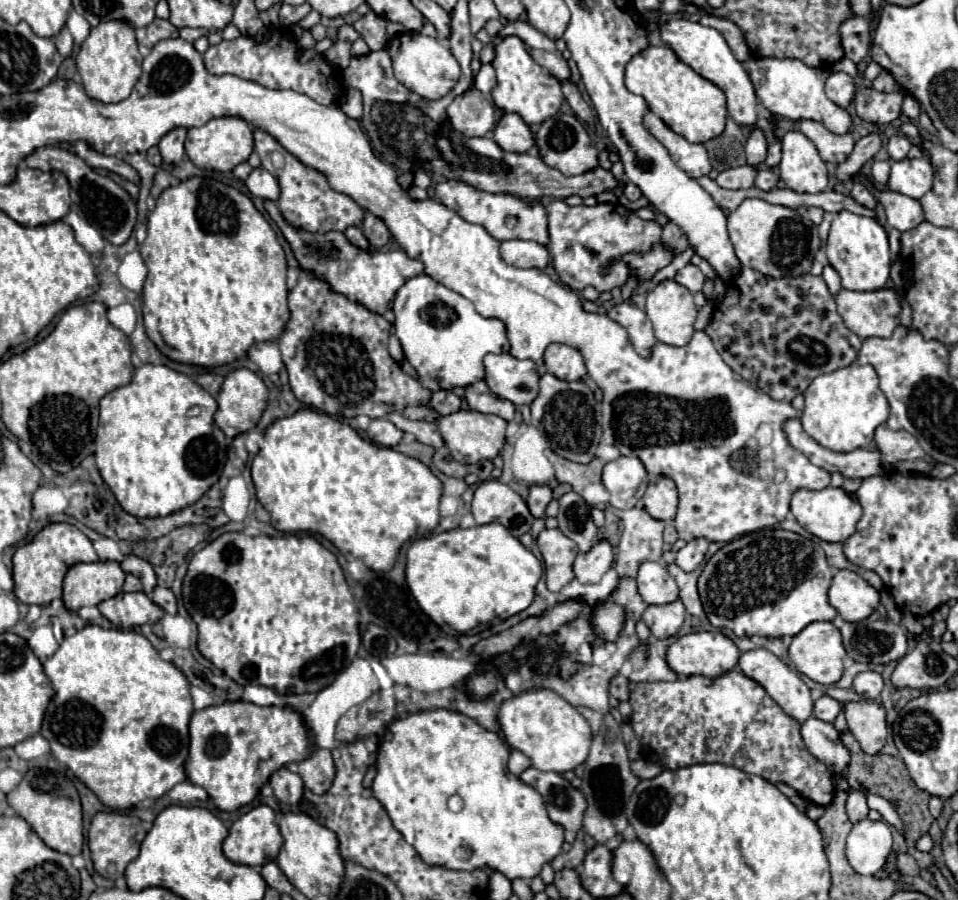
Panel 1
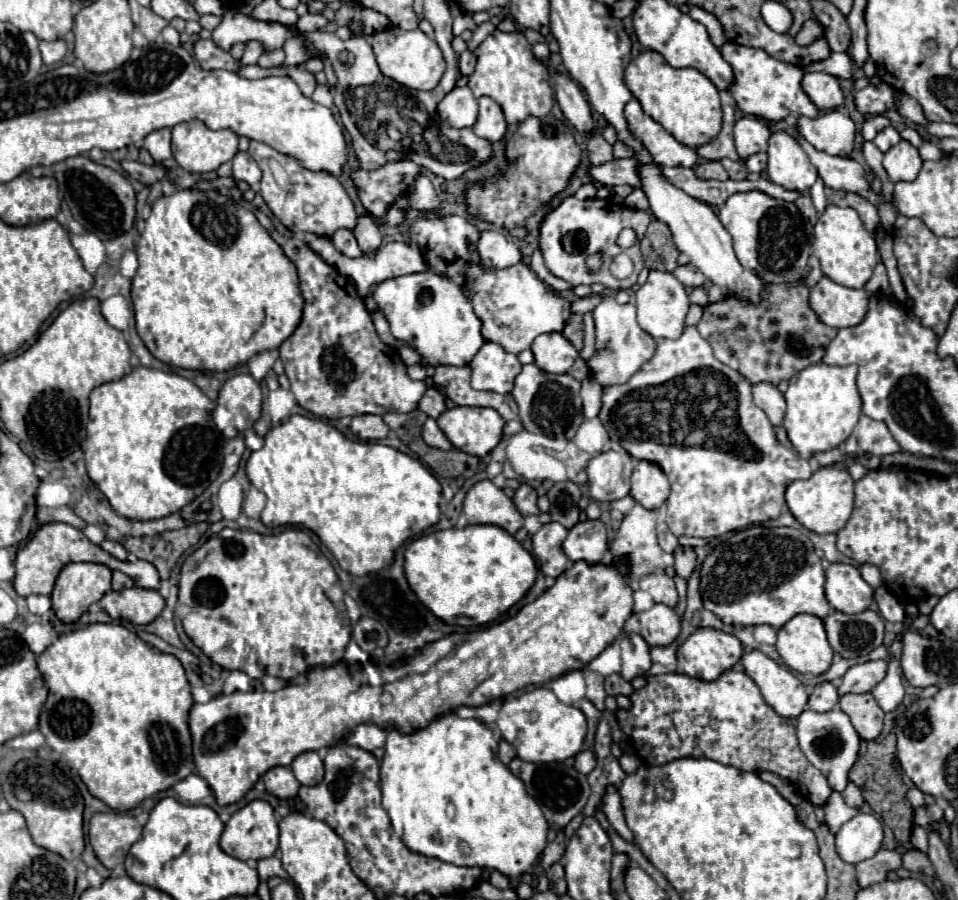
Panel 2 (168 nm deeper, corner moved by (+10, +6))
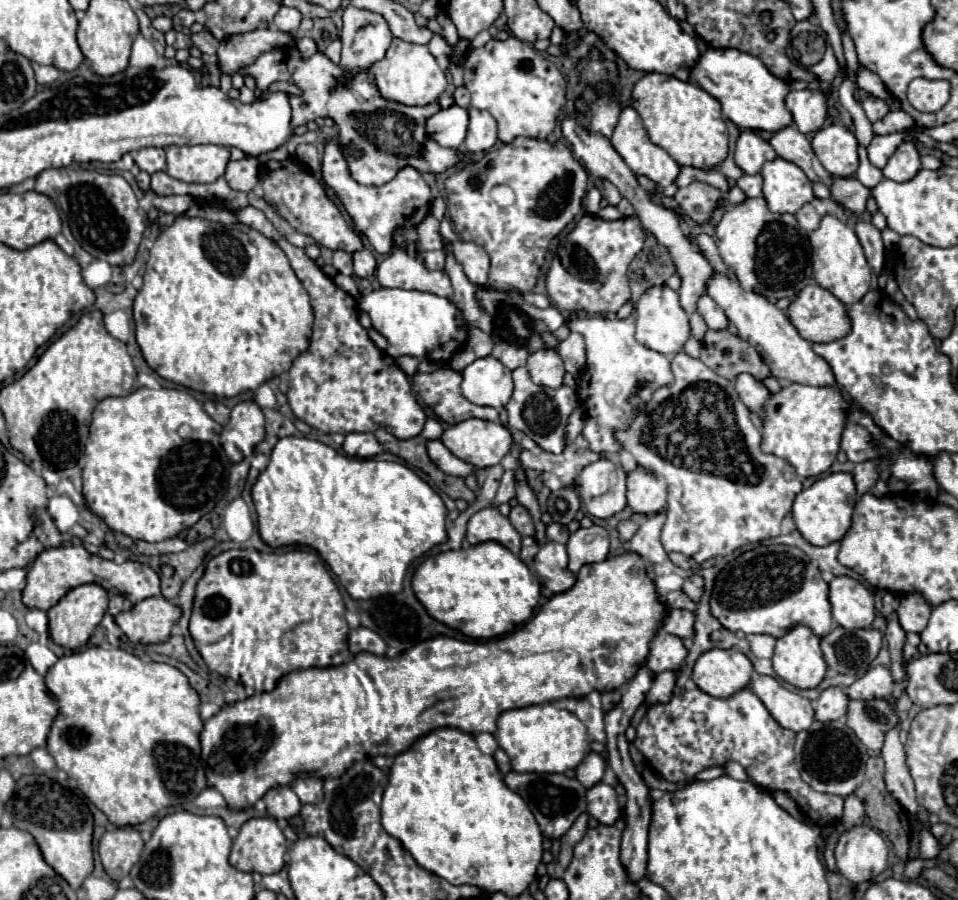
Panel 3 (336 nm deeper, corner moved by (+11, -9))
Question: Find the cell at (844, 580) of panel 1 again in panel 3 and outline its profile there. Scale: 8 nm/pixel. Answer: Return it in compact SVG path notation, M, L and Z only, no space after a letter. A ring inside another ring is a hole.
M836 576L830 582L830 604L834 620L848 630L870 628L876 616L874 594L848 576Z

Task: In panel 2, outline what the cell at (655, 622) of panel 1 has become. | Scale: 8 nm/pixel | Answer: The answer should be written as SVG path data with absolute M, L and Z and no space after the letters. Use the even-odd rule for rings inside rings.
M661 603L653 605L649 611L639 613L637 617L641 621L641 635L651 647L671 645L681 631L679 615Z

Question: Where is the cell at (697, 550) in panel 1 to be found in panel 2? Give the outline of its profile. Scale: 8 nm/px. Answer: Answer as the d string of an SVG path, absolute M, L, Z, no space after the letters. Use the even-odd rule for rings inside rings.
M679 547L675 551L675 571L679 577L689 579L691 573L695 571L695 565L697 565L697 557L691 547Z

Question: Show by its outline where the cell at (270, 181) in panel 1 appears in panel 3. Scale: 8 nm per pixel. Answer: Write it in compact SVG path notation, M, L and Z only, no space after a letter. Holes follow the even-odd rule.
M244 158L240 162L230 162L224 178L232 190L250 192L260 182L260 162L258 158Z

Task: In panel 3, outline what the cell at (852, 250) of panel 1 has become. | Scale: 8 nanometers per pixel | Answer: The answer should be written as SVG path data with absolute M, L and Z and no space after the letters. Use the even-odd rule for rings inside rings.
M824 216L820 226L810 234L810 244L812 244L812 270L816 282L822 288L830 290L846 306L856 304L856 300L862 300L862 296L870 290L872 268L866 262L864 250L854 230L834 216Z

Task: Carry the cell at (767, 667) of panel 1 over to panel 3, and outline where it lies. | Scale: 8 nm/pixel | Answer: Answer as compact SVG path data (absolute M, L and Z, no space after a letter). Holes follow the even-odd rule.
M754 674L750 690L762 700L772 718L792 732L802 732L814 722L814 710L810 700L784 688L776 678Z

